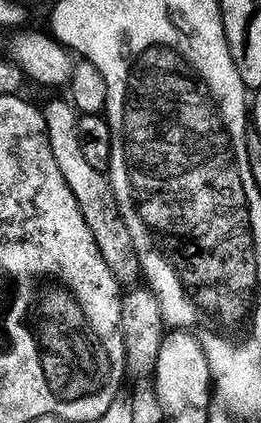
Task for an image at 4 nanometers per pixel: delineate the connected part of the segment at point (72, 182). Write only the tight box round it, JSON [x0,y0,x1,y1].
[44,98,142,285]

